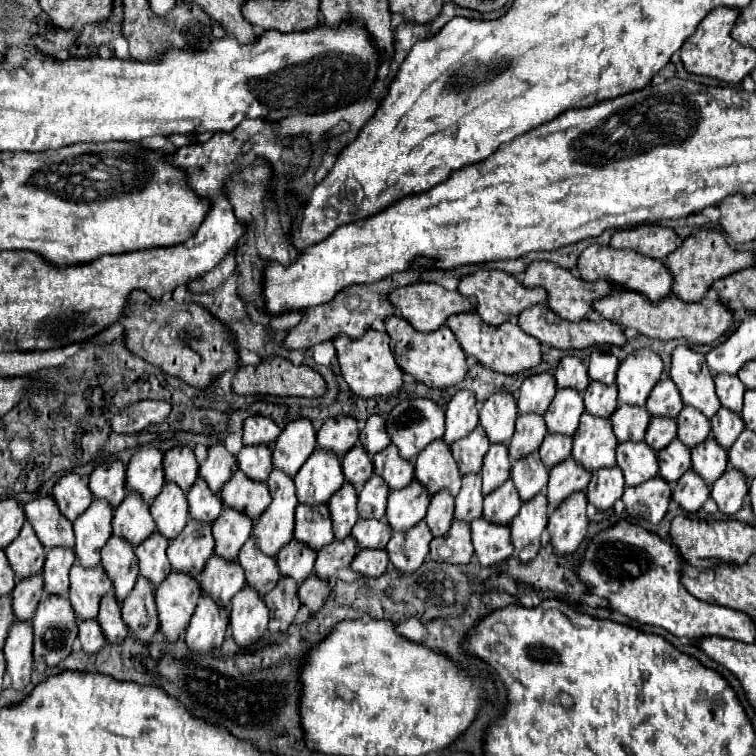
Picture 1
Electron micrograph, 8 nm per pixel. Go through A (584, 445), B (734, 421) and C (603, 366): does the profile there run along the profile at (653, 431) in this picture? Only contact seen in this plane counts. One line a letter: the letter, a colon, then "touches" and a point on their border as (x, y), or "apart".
A: apart
B: apart
C: apart

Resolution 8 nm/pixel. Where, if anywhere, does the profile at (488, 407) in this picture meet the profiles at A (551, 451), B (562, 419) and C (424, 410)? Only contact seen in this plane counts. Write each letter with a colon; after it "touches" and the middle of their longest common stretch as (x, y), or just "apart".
A: apart
B: apart
C: apart

